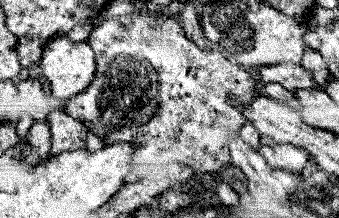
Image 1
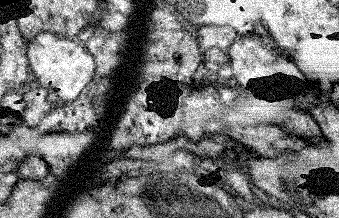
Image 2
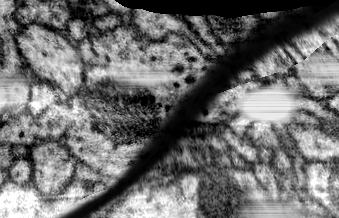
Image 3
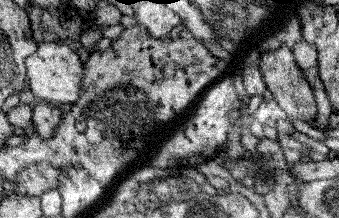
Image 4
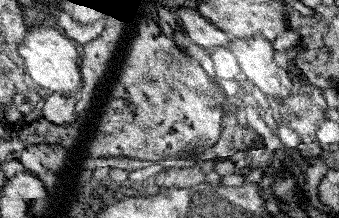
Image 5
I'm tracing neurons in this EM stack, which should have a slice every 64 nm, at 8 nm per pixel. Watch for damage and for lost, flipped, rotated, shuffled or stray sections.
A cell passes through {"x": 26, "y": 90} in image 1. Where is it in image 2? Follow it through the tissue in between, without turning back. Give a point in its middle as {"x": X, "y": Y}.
{"x": 37, "y": 106}

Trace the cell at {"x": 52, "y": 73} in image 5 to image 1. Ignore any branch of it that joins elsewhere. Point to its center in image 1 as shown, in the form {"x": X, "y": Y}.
{"x": 69, "y": 65}

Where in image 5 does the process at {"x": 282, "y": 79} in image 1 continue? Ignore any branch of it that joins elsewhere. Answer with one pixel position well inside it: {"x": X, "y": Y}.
{"x": 198, "y": 29}

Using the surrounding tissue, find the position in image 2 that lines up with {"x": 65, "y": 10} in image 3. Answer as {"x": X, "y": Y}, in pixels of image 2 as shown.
{"x": 71, "y": 14}

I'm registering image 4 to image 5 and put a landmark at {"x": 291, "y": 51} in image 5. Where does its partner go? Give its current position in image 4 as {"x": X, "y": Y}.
{"x": 309, "y": 61}

